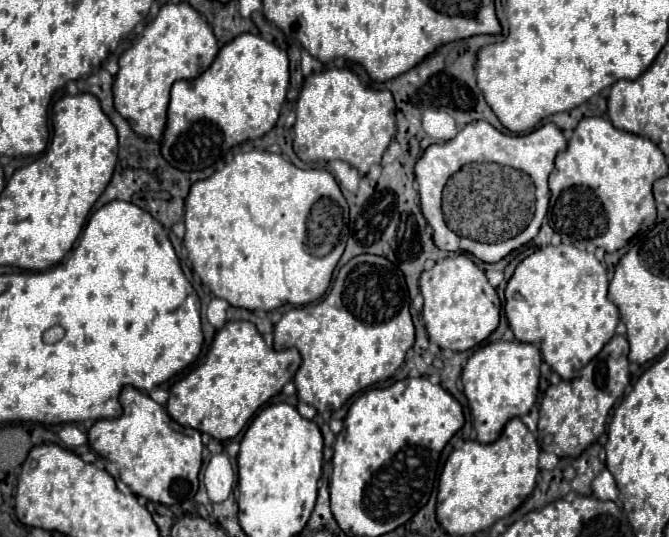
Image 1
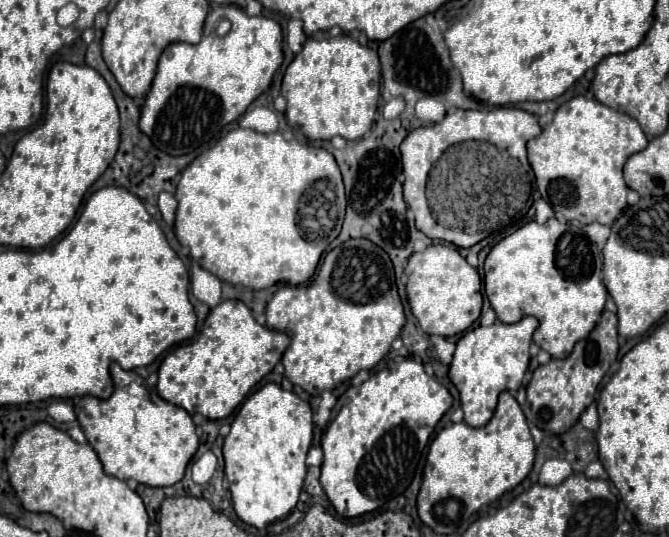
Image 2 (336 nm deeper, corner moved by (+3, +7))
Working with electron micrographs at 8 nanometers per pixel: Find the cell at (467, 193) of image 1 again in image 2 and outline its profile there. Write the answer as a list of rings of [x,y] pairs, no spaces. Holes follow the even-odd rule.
[[[516,107],[456,109],[446,113],[446,117],[432,127],[410,131],[400,145],[400,161],[406,177],[403,197],[416,215],[416,227],[430,239],[440,239],[456,247],[472,247],[496,231],[500,223],[512,219],[516,209],[526,207],[534,189],[534,173],[526,157],[526,143],[540,133],[542,127],[538,125],[538,119]],[[440,155],[444,157],[442,161]],[[442,163],[444,169],[440,169]]]

